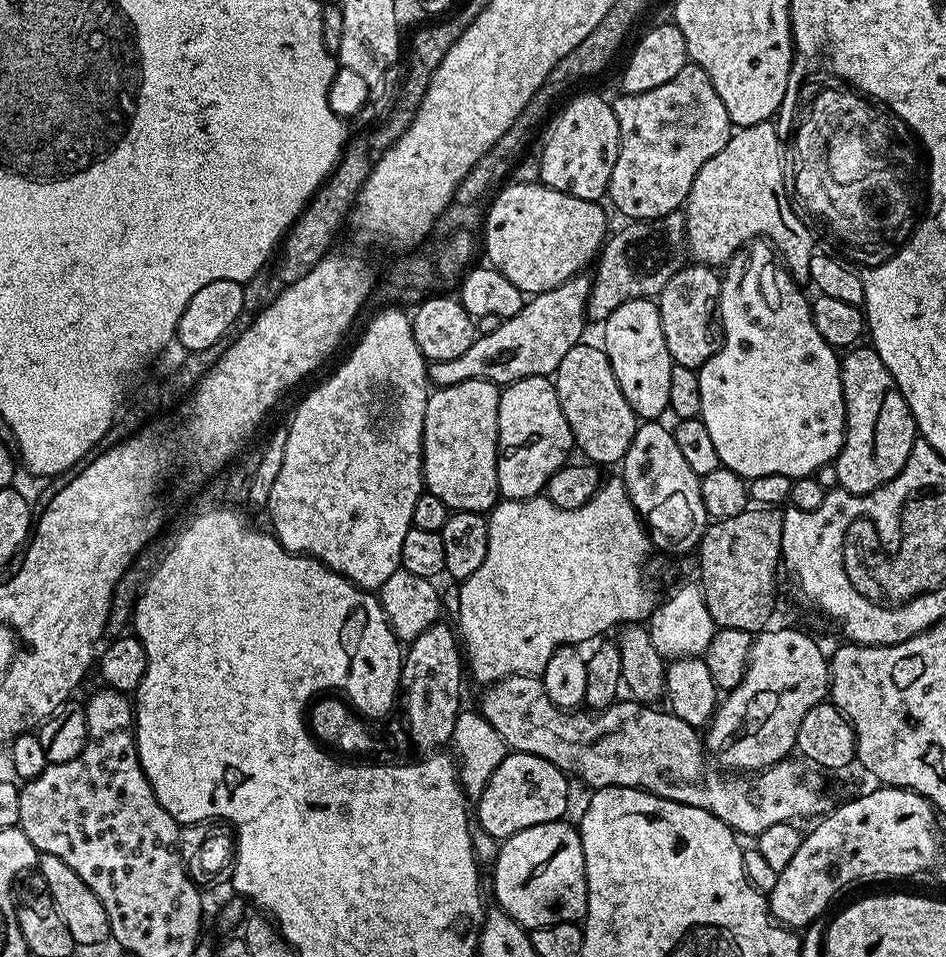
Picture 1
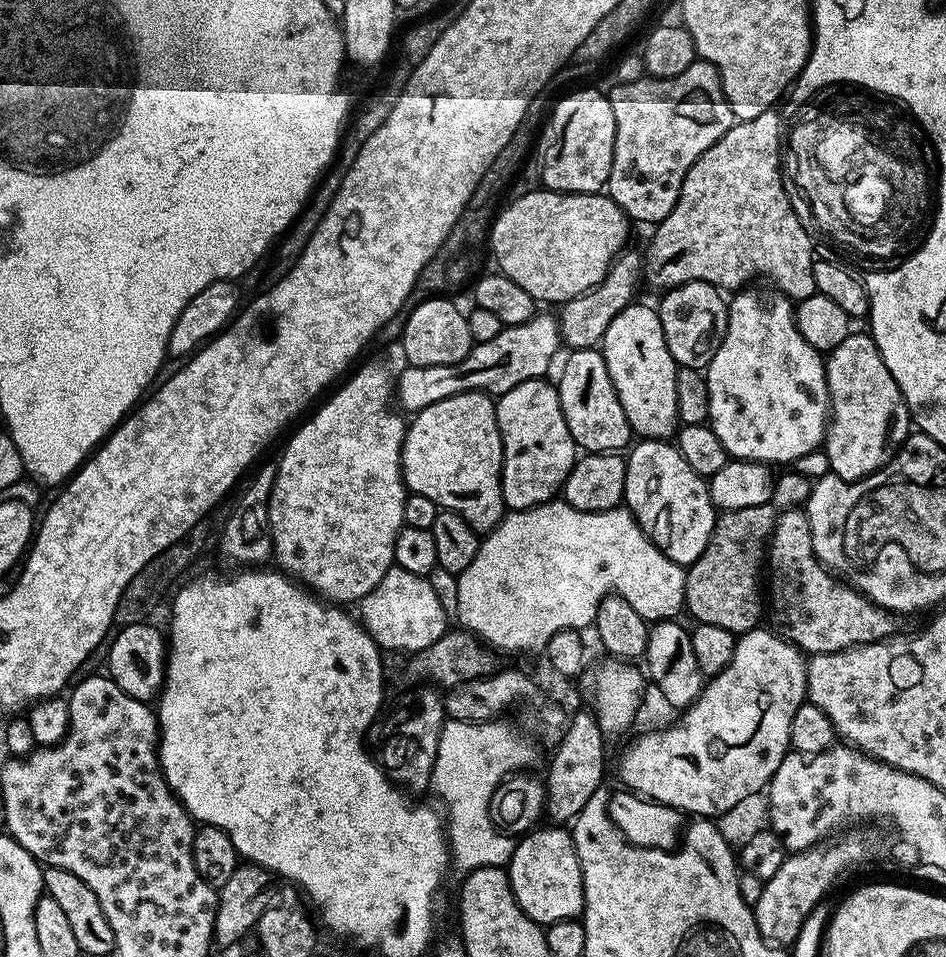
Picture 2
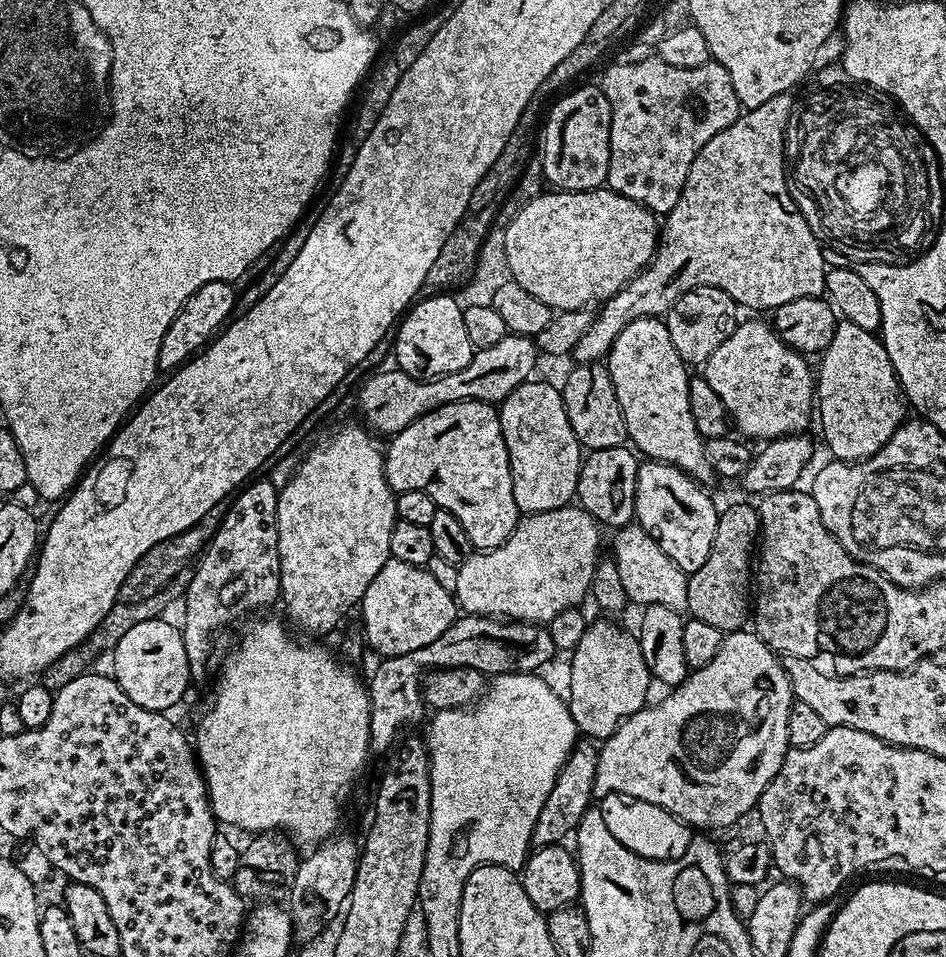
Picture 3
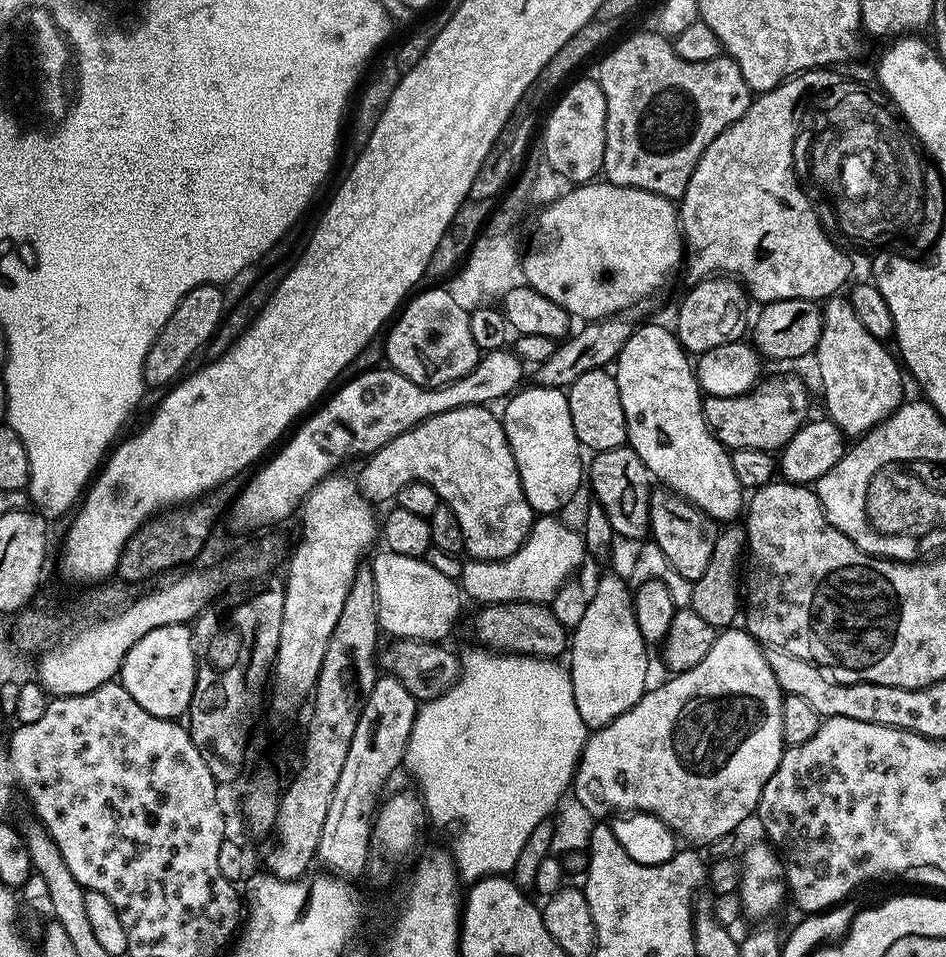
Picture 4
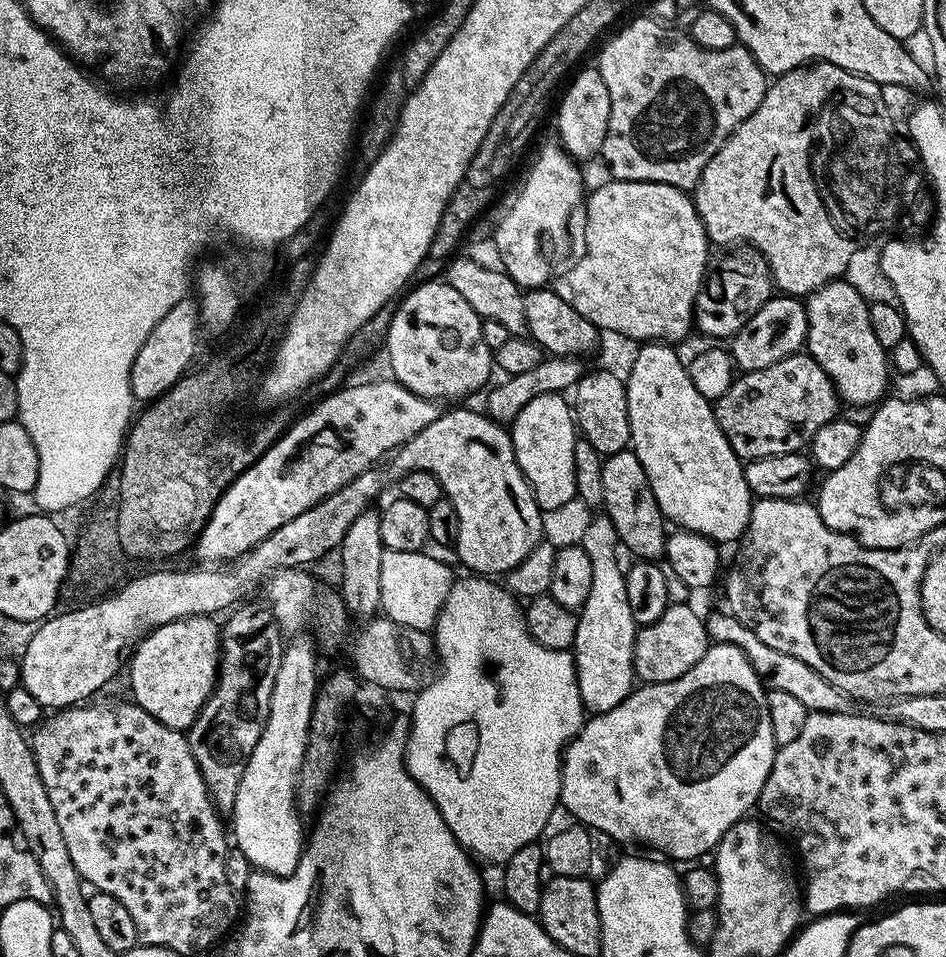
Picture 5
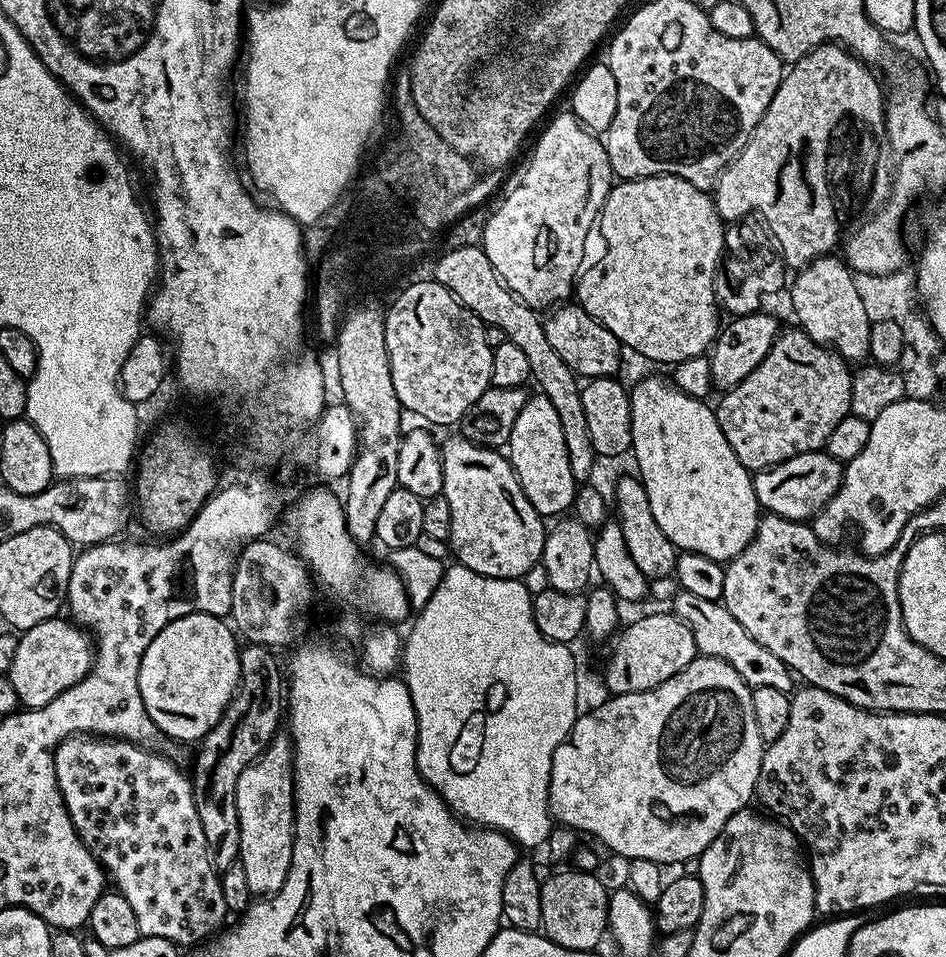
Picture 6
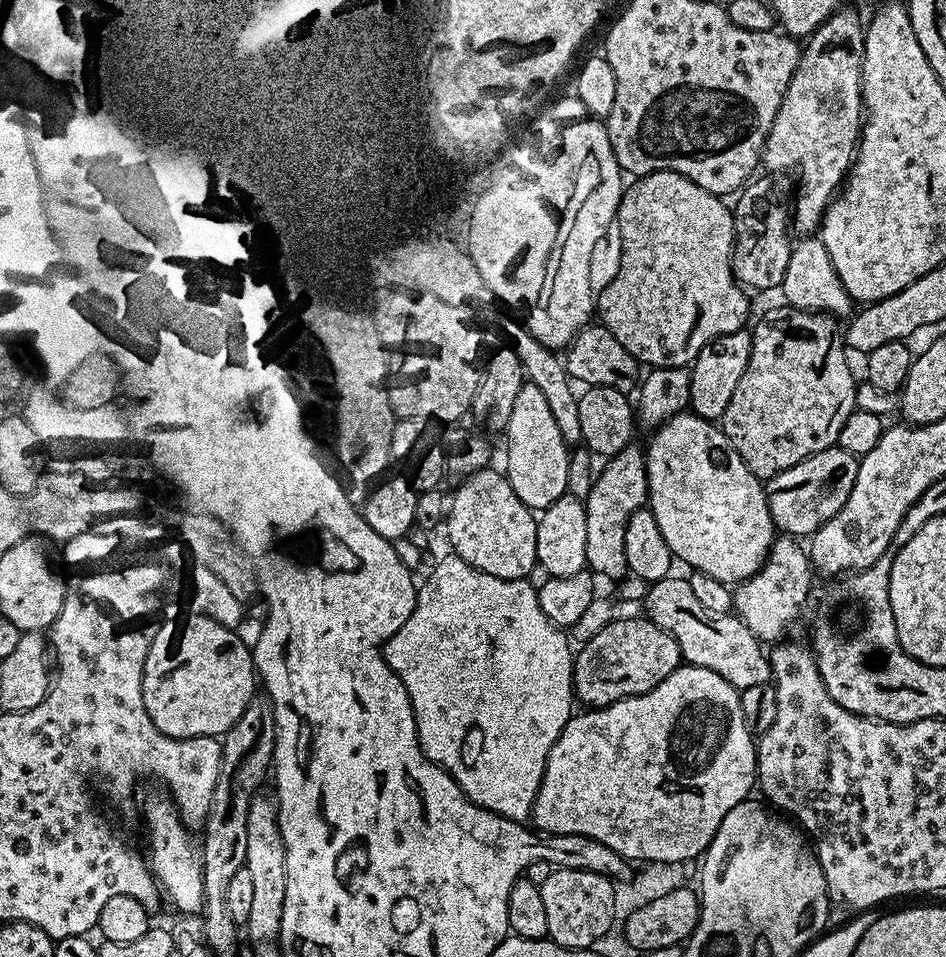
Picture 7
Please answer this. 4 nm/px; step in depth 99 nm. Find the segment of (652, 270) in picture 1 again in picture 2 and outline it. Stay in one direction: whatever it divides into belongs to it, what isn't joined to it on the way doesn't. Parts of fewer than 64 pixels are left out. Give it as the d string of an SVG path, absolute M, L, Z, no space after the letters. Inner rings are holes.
M625 250L608 267L603 284L598 284L595 288L585 292L584 295L576 296L573 300L559 305L558 323L561 341L572 350L596 348L603 341L610 322L614 322L614 318L618 314L622 314L622 310L626 310L626 306L637 299L636 287L639 284L642 284L641 253Z

